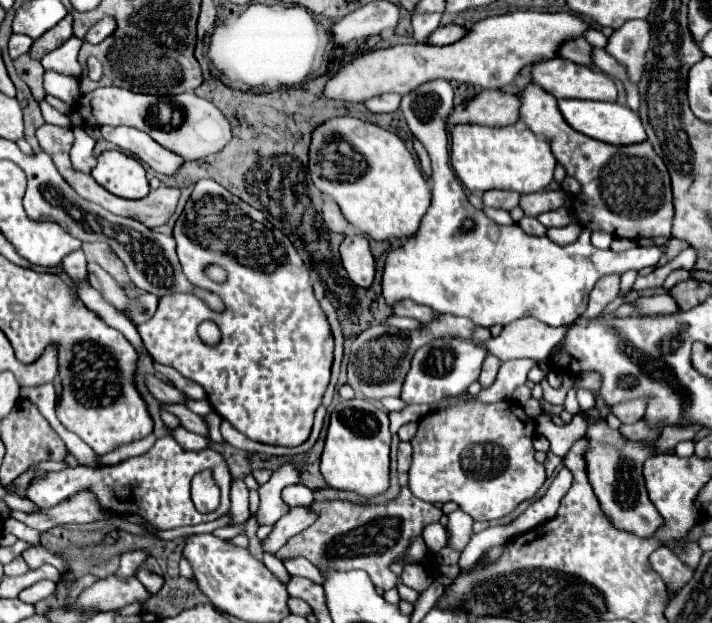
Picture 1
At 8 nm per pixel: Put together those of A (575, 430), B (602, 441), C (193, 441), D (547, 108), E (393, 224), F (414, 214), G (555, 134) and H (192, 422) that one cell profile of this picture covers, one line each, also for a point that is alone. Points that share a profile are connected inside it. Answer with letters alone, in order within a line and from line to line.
A
B
C
D G
E F
H

